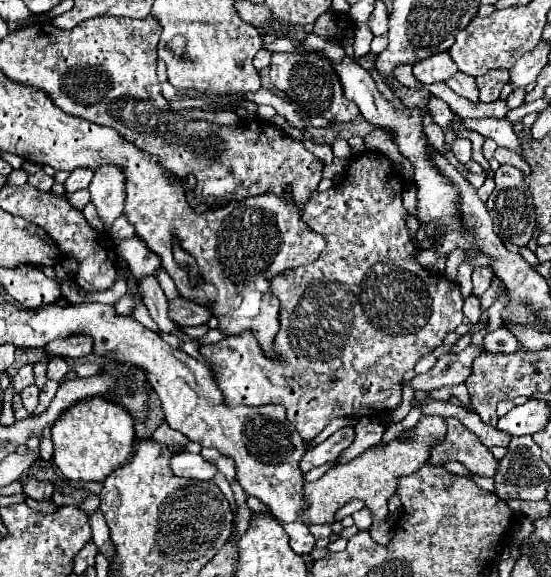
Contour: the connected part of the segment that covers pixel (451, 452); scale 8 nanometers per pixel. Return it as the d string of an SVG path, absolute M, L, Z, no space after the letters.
M446 418L448 430L442 442L432 444L430 448L430 464L444 464L448 460L456 460L464 464L470 472L478 476L492 478L498 470L498 460L490 452L488 446L480 442L480 438L464 428L456 418Z

